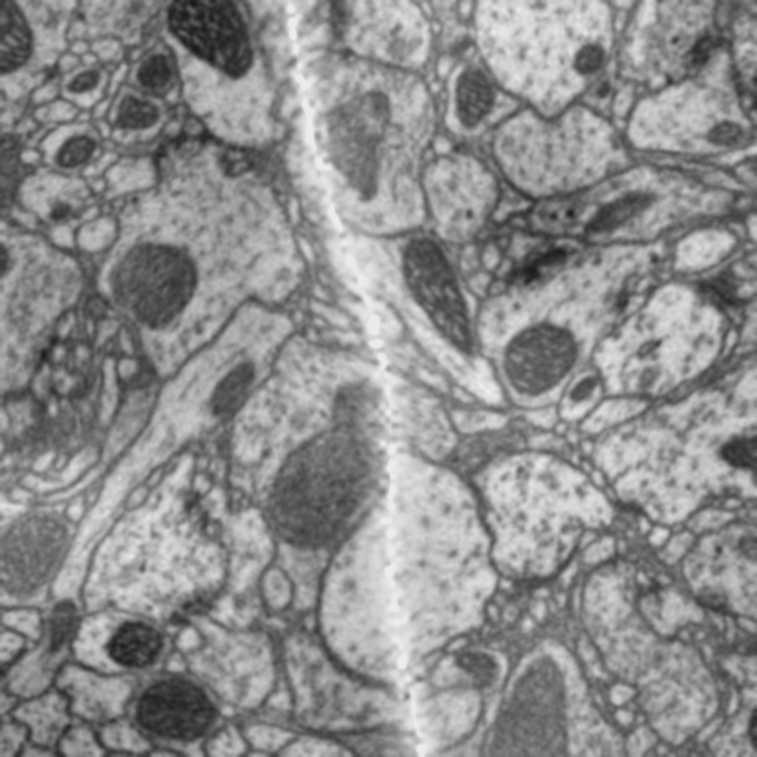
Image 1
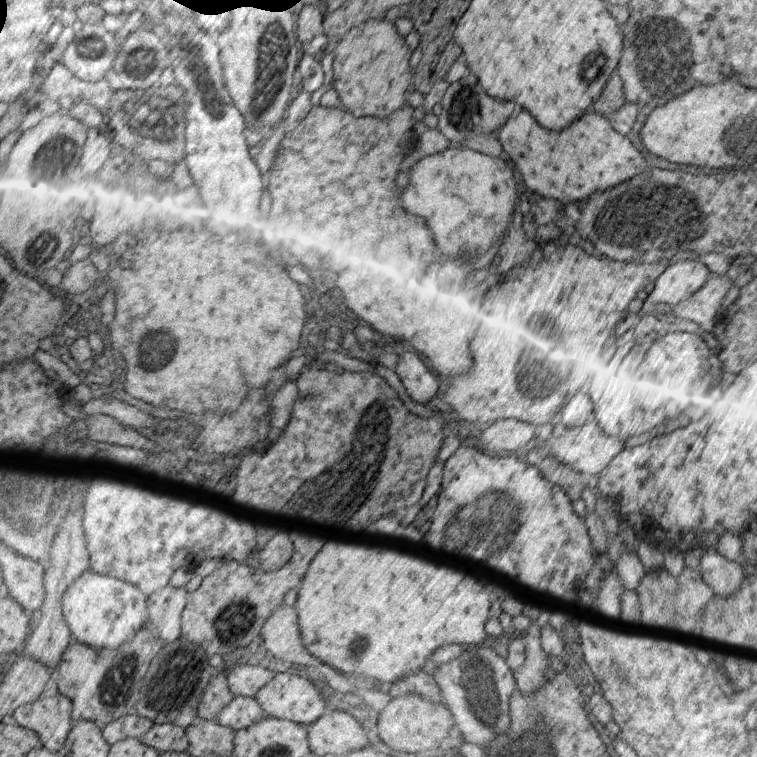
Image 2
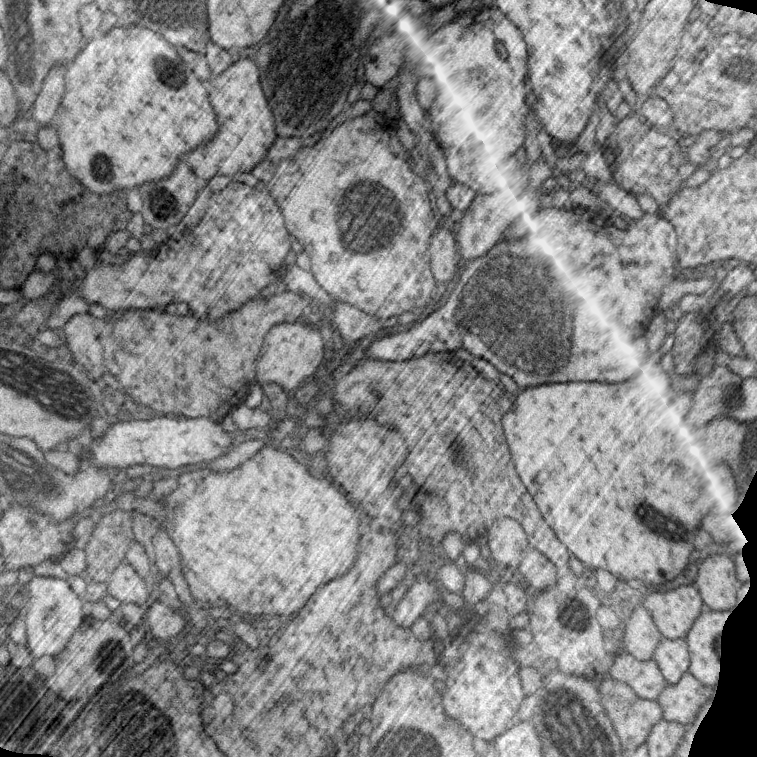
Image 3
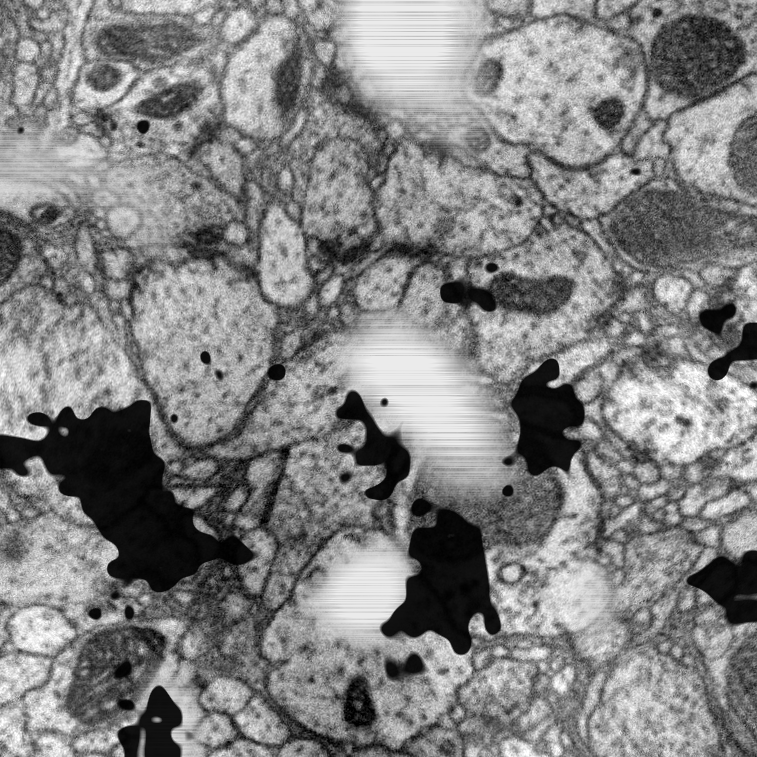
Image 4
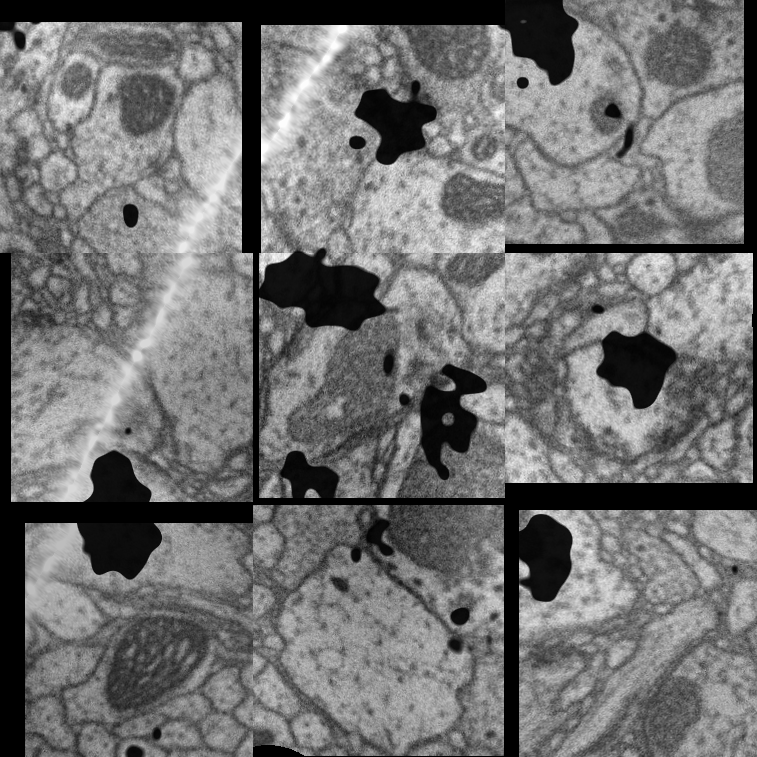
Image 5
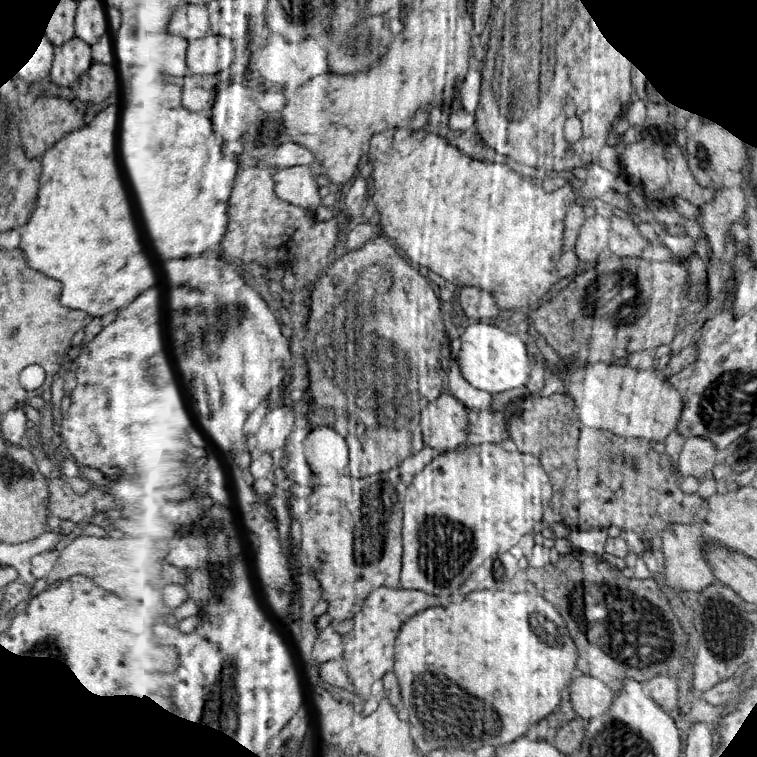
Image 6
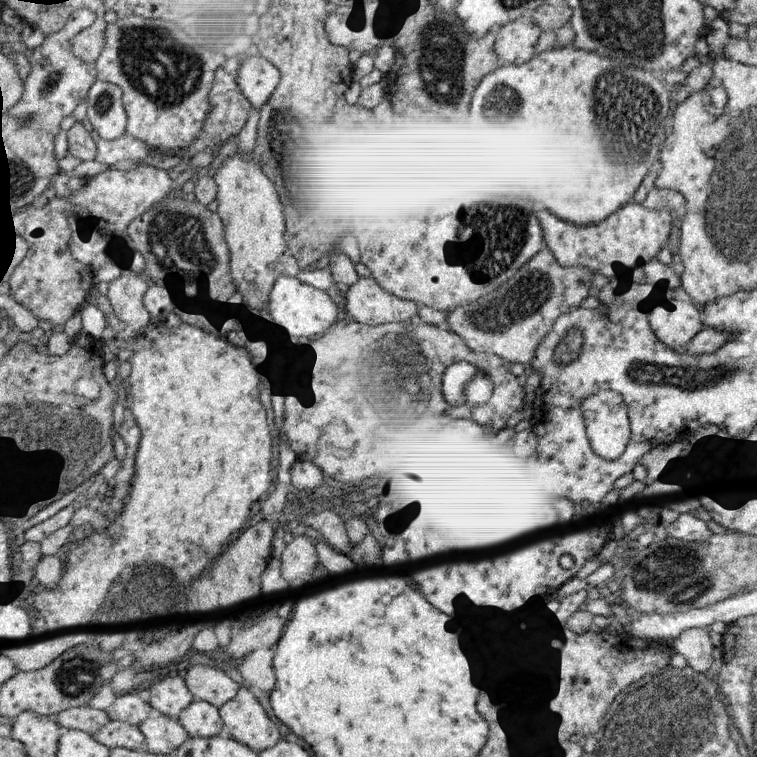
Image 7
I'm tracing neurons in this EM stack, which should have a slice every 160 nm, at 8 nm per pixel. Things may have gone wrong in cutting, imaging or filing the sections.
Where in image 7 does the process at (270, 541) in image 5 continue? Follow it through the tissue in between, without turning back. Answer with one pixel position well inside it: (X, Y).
(300, 559)

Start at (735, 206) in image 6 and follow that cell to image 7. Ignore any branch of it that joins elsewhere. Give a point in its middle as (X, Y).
(93, 248)

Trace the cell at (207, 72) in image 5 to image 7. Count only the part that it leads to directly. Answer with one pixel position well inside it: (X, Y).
(259, 79)

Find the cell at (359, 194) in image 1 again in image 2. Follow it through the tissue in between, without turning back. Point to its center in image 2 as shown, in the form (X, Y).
(334, 174)

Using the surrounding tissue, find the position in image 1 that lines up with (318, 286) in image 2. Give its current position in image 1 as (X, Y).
(311, 255)

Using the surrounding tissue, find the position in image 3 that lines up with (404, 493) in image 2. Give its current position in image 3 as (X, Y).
(468, 377)

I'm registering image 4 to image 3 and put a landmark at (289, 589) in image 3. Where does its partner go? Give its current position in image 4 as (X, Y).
(163, 361)

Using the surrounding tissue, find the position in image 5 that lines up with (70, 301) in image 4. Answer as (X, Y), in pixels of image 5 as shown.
(69, 325)

